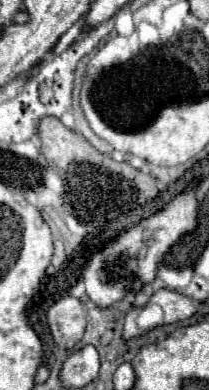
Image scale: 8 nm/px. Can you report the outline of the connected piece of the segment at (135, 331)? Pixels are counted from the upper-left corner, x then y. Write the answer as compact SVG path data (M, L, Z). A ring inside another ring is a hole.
M135 307L125 315L125 329L123 329L123 337L125 339L131 339L131 337L137 337L139 335L139 327L135 323Z

